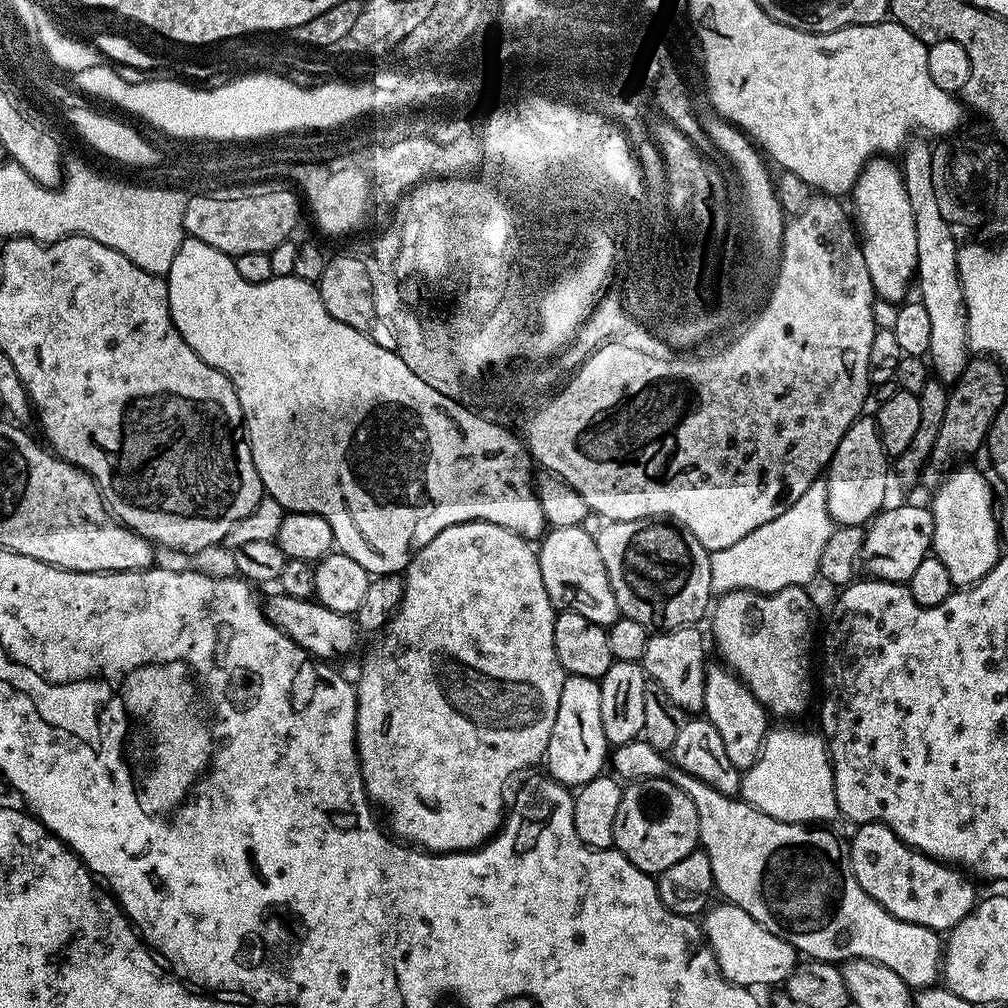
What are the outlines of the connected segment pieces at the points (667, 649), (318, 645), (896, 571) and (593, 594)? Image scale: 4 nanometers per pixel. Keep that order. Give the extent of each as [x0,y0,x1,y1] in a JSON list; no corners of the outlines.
[[642,626,708,714],[262,594,358,662],[862,504,934,584],[538,526,621,629]]

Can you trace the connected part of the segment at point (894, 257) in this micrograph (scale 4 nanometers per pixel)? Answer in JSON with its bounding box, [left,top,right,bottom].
[850,158,918,302]

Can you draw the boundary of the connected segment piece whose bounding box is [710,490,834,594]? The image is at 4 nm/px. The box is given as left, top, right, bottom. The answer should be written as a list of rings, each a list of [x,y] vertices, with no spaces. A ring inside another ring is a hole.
[[[806,490],[798,502],[790,505],[774,522],[766,522],[766,526],[758,526],[758,530],[750,530],[742,542],[734,542],[734,546],[726,546],[726,550],[718,550],[710,555],[710,586],[713,593],[726,592],[762,592],[770,593],[787,588],[803,588],[811,585],[811,580],[817,579],[822,550],[826,550],[827,534],[833,531],[834,521],[830,510],[823,508],[818,514],[814,510],[812,491]]]

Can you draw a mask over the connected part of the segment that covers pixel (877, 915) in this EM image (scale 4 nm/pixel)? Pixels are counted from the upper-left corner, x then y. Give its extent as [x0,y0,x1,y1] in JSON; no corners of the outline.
[610,738,942,990]

